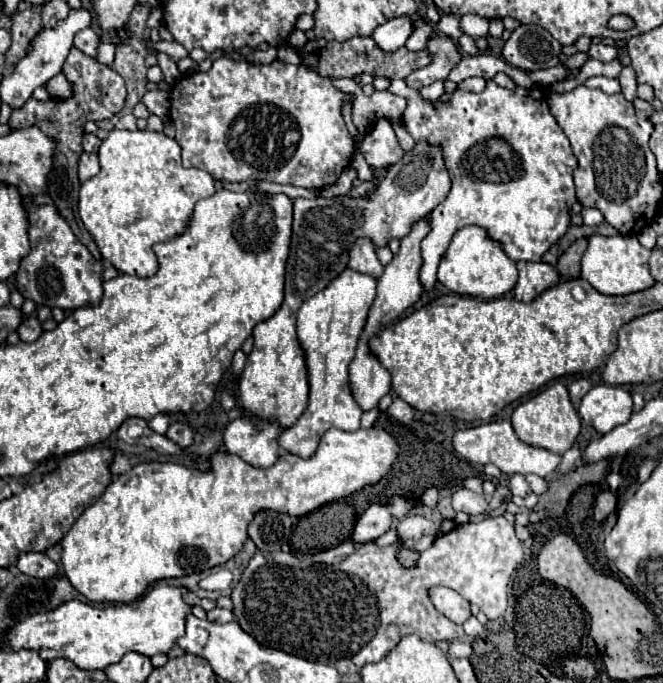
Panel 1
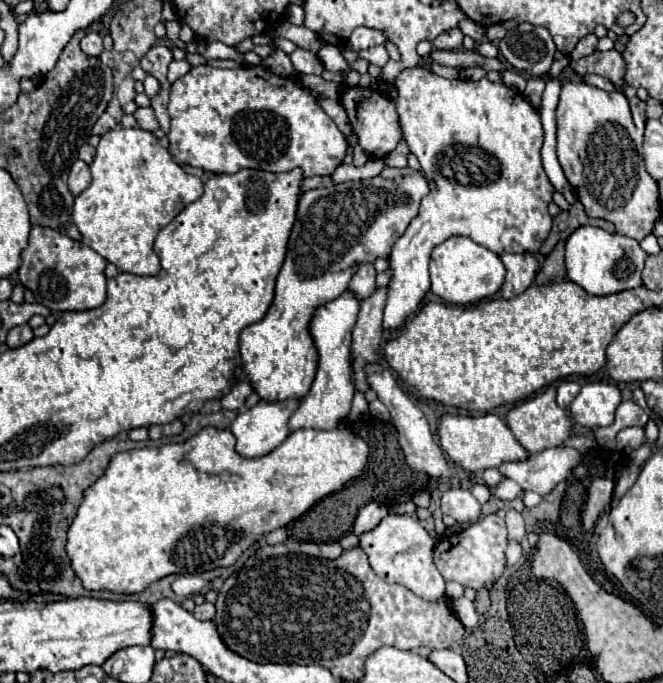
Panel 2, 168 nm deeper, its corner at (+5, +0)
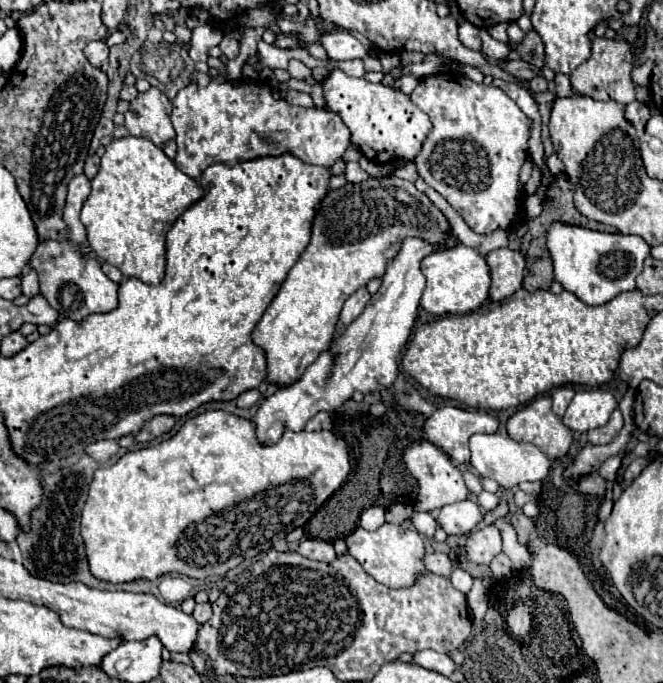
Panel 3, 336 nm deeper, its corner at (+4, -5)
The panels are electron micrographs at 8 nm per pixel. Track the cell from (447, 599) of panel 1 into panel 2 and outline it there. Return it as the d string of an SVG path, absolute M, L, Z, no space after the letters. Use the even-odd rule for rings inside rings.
M386 515L372 533L362 533L358 537L358 547L368 555L368 561L378 577L388 583L404 585L428 601L436 601L446 595L444 577L432 561L436 543L438 541L426 533L416 515Z

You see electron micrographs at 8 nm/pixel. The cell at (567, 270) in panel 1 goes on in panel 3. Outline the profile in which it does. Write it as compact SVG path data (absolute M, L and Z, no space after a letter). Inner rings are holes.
M549 256L539 258L527 272L523 280L523 288L533 292L533 290L549 290L551 284L555 282L553 276L553 260Z

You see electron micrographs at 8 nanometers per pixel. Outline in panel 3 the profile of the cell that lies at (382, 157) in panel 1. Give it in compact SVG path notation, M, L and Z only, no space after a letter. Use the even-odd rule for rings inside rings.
M333 68L323 82L327 108L341 116L351 132L351 142L373 162L385 164L391 160L413 160L431 130L429 116L409 102L409 96L383 84L371 84L363 78L351 78L343 70Z

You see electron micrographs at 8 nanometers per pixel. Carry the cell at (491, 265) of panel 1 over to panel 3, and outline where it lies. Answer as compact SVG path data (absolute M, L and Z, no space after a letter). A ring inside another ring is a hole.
M455 244L455 246L435 250L433 254L423 258L421 270L427 278L427 288L423 292L421 306L435 316L467 314L467 312L477 310L489 298L491 270L489 270L485 256L481 256L473 248L467 248L463 244Z

